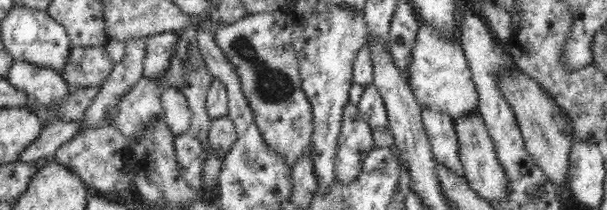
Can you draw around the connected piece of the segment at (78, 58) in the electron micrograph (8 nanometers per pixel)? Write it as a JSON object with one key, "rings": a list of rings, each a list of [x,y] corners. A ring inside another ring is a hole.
{"rings":[[[105,46],[71,47],[62,78],[68,85],[96,87],[108,79],[113,64]]]}

